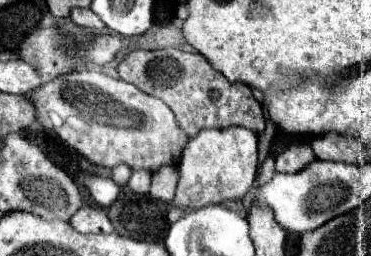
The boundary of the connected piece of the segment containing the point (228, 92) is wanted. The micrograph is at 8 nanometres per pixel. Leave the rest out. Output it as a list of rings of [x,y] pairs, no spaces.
[[[176,48],[166,50],[132,50],[118,64],[120,78],[132,82],[142,92],[164,100],[176,116],[178,126],[194,138],[204,128],[242,126],[254,132],[264,130],[262,104],[254,98],[252,90],[240,82],[228,82],[214,70],[202,54],[184,52]]]

